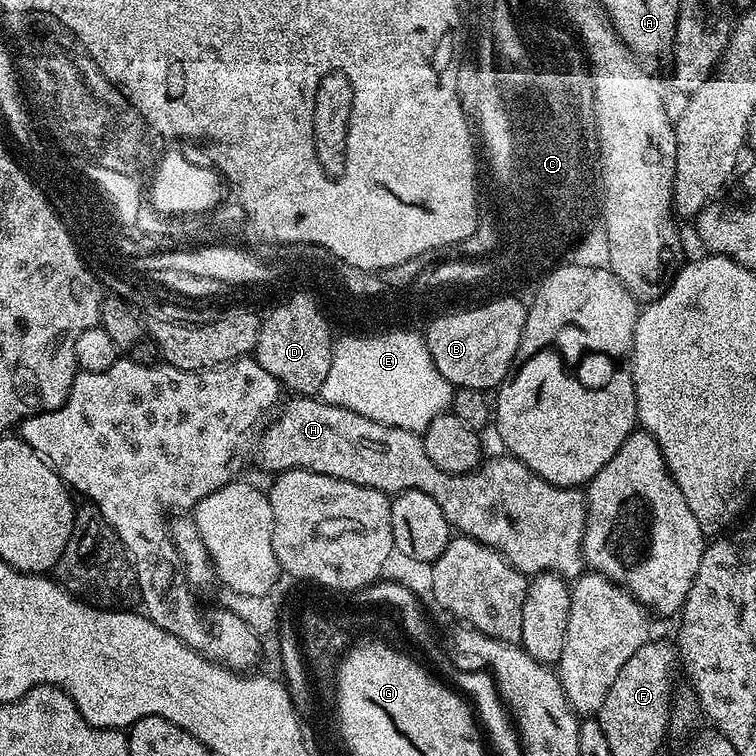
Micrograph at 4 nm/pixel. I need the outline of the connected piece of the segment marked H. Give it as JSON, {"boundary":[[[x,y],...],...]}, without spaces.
{"boundary":[[[292,398],[286,404],[279,409],[280,417],[269,426],[268,433],[260,440],[260,464],[271,474],[282,473],[287,468],[305,468],[385,494],[422,490],[422,494],[430,494],[430,498],[434,498],[434,502],[442,506],[442,514],[446,514],[449,525],[459,535],[469,536],[471,540],[494,549],[529,578],[539,576],[541,572],[576,578],[585,571],[580,543],[586,526],[588,506],[585,493],[579,487],[554,486],[534,474],[511,454],[496,456],[493,460],[485,459],[479,468],[474,468],[471,472],[438,470],[438,466],[430,462],[424,441],[417,433],[402,430],[398,426],[379,424],[354,410],[327,404],[319,398]]]}

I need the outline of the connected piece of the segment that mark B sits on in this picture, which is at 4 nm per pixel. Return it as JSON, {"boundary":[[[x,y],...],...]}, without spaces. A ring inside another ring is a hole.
{"boundary":[[[513,295],[500,296],[497,300],[464,308],[461,312],[448,312],[432,321],[429,319],[426,339],[438,374],[456,388],[499,389],[500,383],[508,379],[517,359],[525,315],[525,301]]]}

